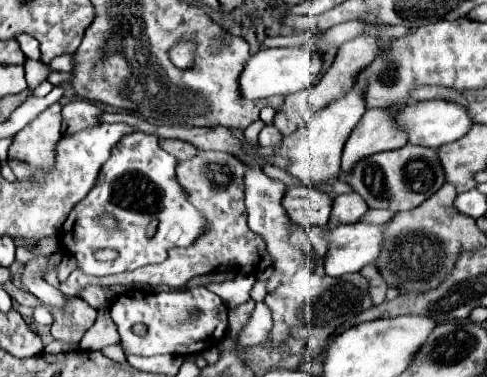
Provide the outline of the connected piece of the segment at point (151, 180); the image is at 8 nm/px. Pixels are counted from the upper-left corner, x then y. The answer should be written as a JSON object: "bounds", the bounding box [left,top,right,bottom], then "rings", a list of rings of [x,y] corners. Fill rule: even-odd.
{"bounds":[59,132,207,274],"rings":[[[133,132],[119,140],[119,144],[111,150],[111,158],[103,164],[95,186],[79,204],[75,204],[59,232],[63,248],[77,258],[79,268],[85,274],[127,272],[151,262],[163,262],[169,248],[187,248],[203,232],[207,232],[207,222],[203,220],[203,214],[187,200],[181,184],[177,182],[175,168],[177,160],[159,148],[157,136]],[[103,214],[111,214],[117,220],[115,230],[99,224]],[[153,220],[157,220],[159,226],[155,236],[147,238],[147,226]],[[103,248],[117,250],[117,258],[111,262],[99,262],[95,252]]]}

